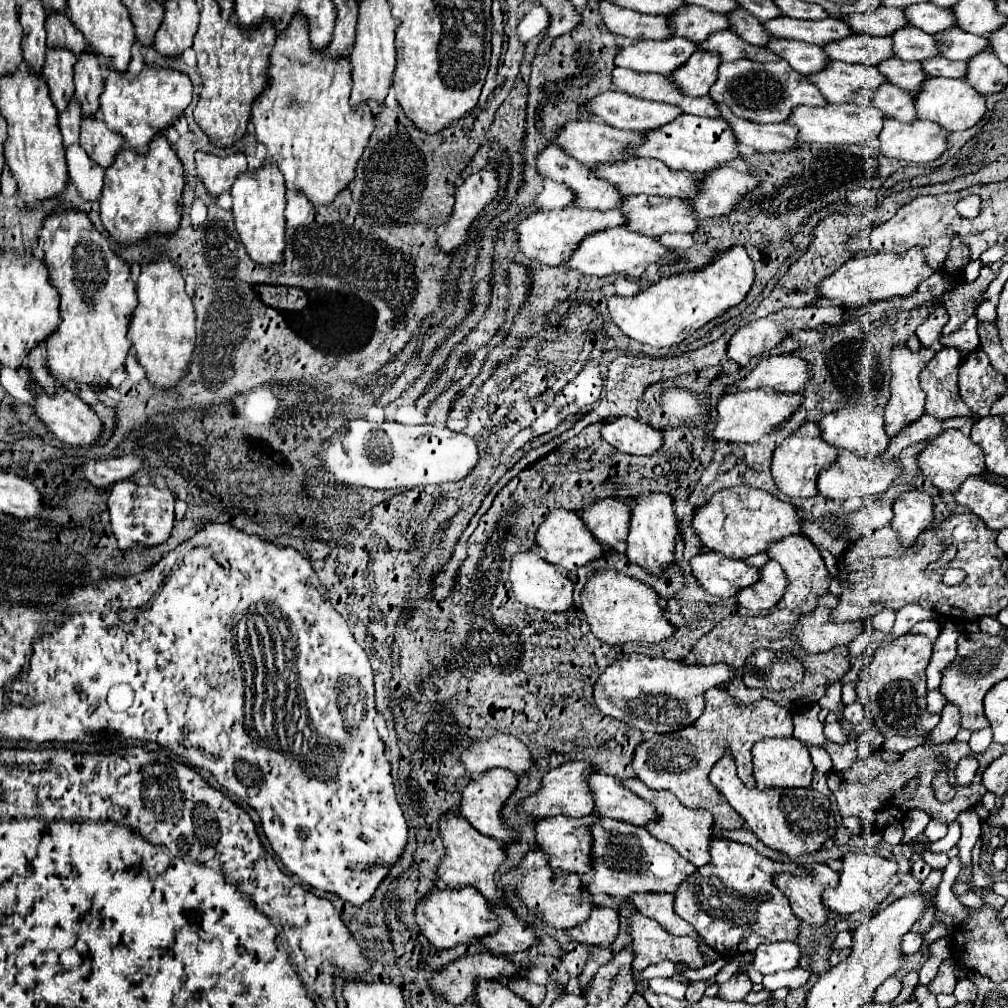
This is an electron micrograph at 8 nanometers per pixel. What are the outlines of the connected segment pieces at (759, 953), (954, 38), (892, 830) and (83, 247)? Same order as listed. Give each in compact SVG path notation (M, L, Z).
M796 942L762 944L756 950L754 968L760 974L774 974L780 970L792 970L800 964L800 946Z
M960 28L944 30L940 34L934 34L934 38L938 38L940 54L944 58L964 60L964 62L970 60L970 58L974 58L974 54L980 54L982 50L988 50L988 44L990 44L988 38L964 32Z
M888 826L883 831L883 840L891 845L898 845L902 841L903 827Z
M60 208L46 218L40 248L44 252L44 264L48 268L50 284L60 294L62 324L46 340L46 366L52 378L56 378L56 386L66 388L68 382L74 382L78 390L80 386L100 388L100 382L110 384L110 374L126 366L126 358L132 348L130 340L126 340L126 334L136 306L136 288L130 278L128 264L110 250L108 238L94 230L84 212L68 212L66 208Z

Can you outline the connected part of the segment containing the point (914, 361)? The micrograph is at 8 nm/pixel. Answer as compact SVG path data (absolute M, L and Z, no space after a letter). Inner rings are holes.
M896 348L890 356L892 398L884 410L888 438L896 438L902 428L924 416L926 396L918 384L922 368L924 364L920 362L918 352L908 348Z

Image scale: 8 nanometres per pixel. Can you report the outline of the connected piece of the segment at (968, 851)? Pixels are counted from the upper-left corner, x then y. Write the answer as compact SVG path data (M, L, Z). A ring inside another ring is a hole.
M968 809L958 816L961 836L957 842L962 870L972 865L972 850L981 835L981 822L974 809Z

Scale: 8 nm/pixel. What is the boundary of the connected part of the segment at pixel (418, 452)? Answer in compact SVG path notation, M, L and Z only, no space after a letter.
M352 420L348 426L342 430L342 434L334 434L328 440L328 450L320 448L318 460L326 468L326 472L334 474L336 480L344 484L360 484L366 488L376 488L376 490L388 490L388 488L416 488L416 486L426 486L426 484L444 484L444 482L458 482L466 478L474 466L480 460L480 450L478 442L472 440L466 434L456 434L448 428L442 426L406 426L398 422L368 422L368 420Z

